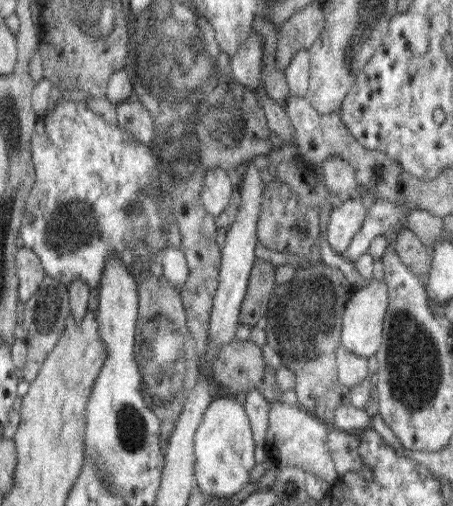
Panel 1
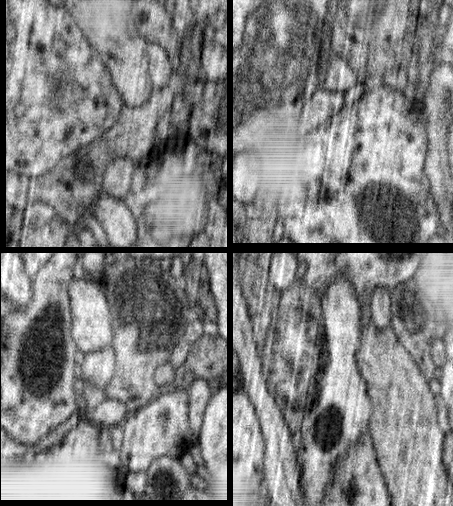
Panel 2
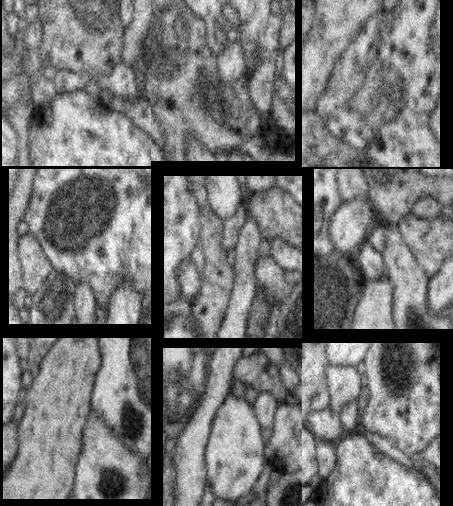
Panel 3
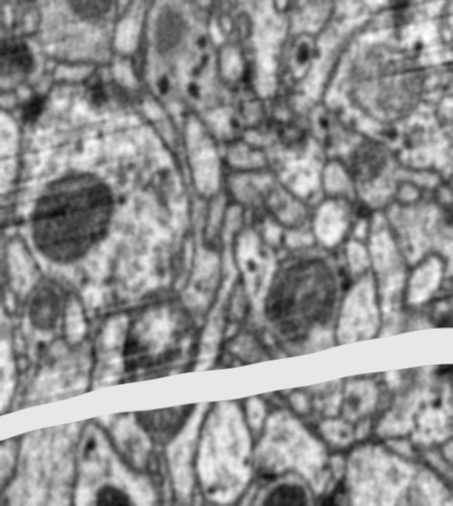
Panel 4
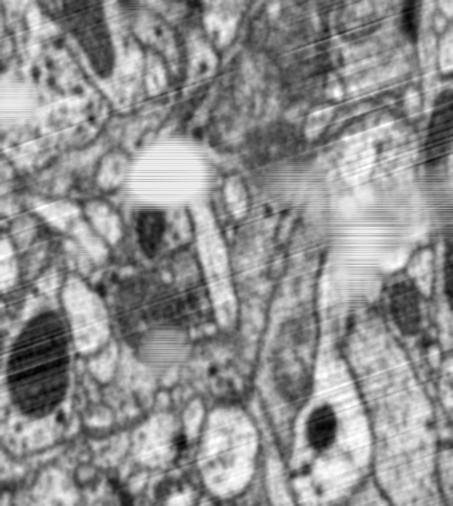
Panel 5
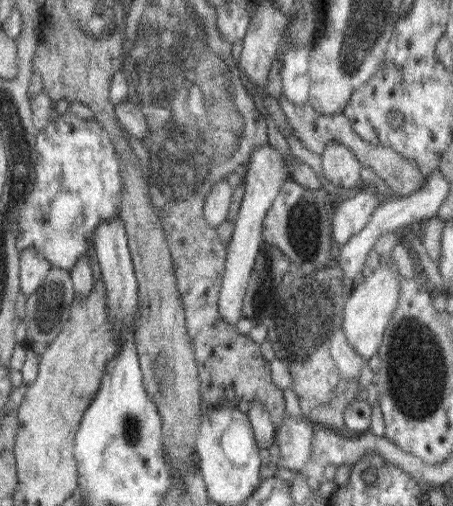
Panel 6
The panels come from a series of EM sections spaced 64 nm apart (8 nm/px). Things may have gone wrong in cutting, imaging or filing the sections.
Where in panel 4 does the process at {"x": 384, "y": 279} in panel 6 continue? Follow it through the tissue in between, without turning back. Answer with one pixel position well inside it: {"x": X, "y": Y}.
{"x": 359, "y": 324}

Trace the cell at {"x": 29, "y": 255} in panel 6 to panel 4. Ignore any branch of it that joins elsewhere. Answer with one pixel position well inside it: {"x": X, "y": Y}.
{"x": 26, "y": 275}

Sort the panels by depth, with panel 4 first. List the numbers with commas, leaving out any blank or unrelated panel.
4, 3, 2, 1, 5, 6

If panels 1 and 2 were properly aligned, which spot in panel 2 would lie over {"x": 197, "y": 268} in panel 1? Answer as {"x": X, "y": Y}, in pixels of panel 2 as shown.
{"x": 261, "y": 267}

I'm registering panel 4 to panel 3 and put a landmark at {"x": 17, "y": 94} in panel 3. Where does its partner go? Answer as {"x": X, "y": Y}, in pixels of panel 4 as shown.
{"x": 15, "y": 88}

